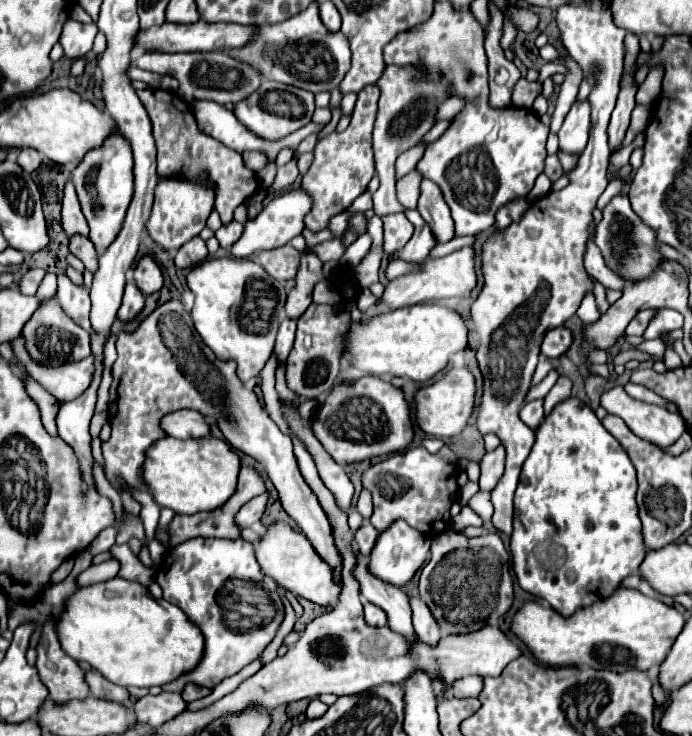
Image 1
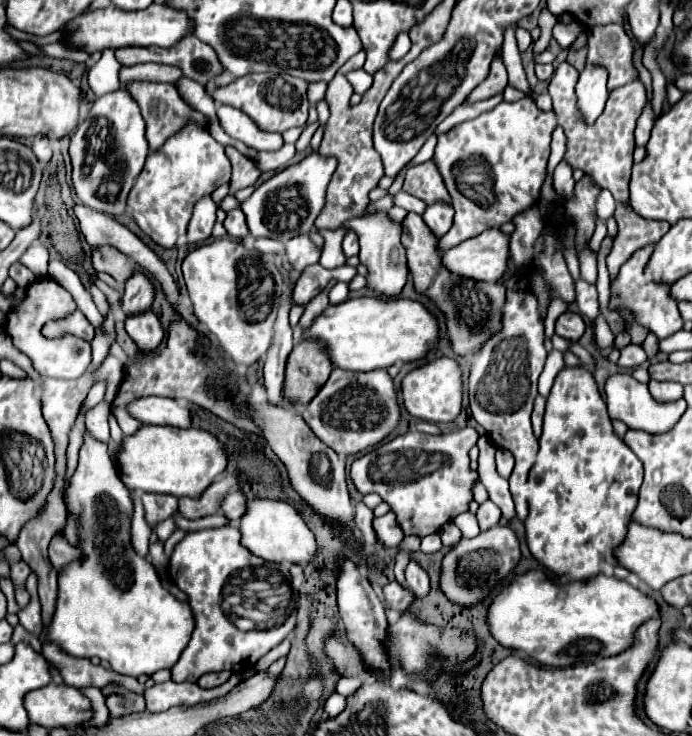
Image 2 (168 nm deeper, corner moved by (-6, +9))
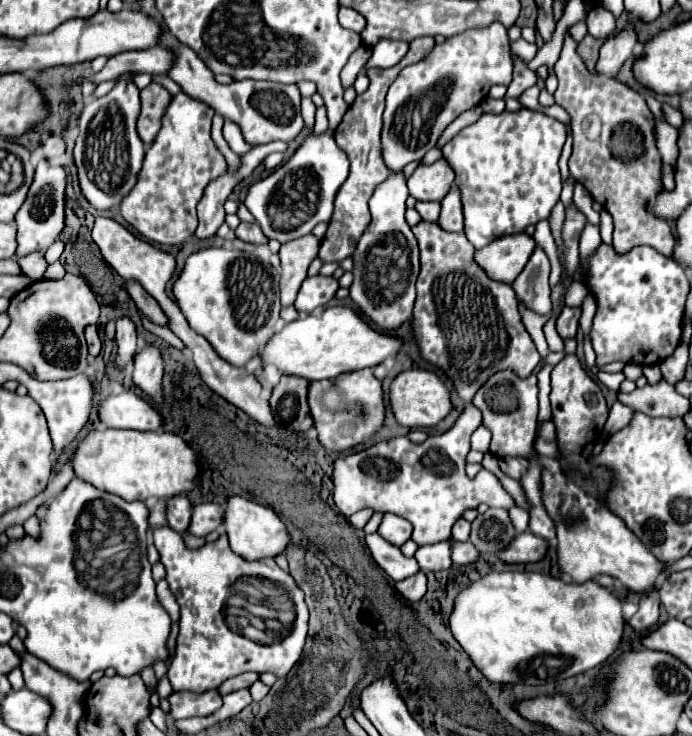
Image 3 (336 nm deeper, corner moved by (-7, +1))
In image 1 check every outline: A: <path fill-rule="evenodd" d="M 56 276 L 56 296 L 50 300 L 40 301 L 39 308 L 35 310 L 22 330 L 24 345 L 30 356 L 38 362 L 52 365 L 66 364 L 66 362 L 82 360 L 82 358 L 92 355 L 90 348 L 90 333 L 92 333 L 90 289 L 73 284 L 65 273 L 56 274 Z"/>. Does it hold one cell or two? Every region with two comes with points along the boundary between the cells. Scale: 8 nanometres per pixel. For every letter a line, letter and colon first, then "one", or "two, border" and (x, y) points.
A: two, border (53, 298), (71, 319), (89, 333)

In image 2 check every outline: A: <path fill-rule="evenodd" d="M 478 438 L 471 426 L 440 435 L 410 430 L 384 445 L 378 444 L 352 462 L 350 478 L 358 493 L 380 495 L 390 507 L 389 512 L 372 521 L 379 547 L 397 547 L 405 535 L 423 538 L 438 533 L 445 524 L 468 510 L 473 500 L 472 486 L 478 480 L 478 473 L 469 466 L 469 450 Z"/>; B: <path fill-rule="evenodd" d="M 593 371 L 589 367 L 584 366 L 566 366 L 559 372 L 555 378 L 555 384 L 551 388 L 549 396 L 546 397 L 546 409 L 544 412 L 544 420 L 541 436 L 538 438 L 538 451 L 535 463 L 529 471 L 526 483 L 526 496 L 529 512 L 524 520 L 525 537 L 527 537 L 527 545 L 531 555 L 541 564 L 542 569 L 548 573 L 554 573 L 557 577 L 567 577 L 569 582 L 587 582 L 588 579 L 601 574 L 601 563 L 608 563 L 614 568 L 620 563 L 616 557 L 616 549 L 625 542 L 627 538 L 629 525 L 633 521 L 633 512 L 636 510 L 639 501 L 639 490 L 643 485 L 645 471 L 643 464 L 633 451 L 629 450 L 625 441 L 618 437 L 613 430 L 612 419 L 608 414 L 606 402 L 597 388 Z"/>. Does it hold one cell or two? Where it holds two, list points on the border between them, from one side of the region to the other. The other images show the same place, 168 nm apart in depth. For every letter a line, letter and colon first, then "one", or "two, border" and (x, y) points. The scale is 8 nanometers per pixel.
A: two, border (391, 510), (397, 526), (404, 535)
B: one

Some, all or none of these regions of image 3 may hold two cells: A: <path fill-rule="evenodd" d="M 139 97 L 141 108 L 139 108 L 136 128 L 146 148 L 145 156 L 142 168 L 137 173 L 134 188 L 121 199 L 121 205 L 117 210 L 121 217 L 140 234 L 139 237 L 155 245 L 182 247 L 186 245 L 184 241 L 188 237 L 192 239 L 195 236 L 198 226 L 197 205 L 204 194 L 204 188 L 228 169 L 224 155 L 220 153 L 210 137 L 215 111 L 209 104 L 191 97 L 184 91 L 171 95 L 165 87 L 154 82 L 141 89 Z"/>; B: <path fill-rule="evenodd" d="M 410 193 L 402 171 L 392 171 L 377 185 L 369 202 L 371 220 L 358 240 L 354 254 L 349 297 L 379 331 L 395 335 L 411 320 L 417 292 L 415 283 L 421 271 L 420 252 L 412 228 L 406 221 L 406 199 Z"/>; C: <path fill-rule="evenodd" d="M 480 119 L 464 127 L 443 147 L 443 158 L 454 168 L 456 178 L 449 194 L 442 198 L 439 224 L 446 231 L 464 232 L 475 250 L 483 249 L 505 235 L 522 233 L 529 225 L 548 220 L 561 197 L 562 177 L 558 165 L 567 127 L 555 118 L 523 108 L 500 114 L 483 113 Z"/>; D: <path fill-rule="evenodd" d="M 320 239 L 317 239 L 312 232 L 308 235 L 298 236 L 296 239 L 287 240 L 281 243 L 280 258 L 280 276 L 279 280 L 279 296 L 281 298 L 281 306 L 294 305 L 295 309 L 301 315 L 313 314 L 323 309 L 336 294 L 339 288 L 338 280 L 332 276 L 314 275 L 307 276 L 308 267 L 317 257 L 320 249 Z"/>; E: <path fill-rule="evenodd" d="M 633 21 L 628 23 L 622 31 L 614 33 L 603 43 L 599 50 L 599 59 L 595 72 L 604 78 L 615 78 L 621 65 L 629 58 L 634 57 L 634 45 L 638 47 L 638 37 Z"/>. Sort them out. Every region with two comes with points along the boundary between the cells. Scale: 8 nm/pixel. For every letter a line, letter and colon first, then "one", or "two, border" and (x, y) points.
A: two, border (172, 95), (162, 112), (160, 124), (153, 141), (146, 149)
B: one
C: two, border (454, 184), (457, 185), (460, 191), (464, 231)
D: two, border (306, 275), (298, 288), (294, 303)
E: one

